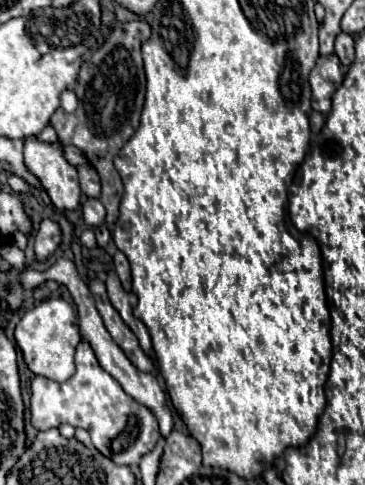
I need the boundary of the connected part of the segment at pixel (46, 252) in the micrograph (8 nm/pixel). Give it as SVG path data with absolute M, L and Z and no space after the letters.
M50 218L42 220L40 226L38 226L36 244L34 244L38 260L46 260L58 248L60 242L62 242L62 228L60 228L60 224L50 220Z

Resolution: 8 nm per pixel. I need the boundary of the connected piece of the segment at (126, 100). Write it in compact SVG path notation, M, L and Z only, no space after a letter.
M144 20L118 24L104 46L90 54L84 62L82 74L76 84L78 108L72 114L54 112L50 124L64 144L74 144L84 152L88 162L98 170L102 180L100 202L106 208L106 224L112 226L118 220L118 206L124 194L124 186L118 170L114 168L114 156L134 136L140 124L140 114L146 96L146 76L142 66L140 46L150 38L150 26Z

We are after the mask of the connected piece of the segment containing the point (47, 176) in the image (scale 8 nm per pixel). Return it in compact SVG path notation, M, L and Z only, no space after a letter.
M38 138L24 140L24 164L36 174L60 210L74 210L80 204L80 182L76 166L64 158L62 142L42 142Z

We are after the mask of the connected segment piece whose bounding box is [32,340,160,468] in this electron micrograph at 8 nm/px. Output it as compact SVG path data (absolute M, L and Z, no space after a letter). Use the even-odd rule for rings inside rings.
M84 340L80 342L80 350L76 350L76 372L72 378L66 382L54 382L44 376L36 376L32 380L32 424L38 430L50 430L60 424L90 430L92 444L98 452L116 464L126 464L130 468L136 468L140 458L152 452L160 438L156 416L146 406L130 398L122 386L98 366L90 344ZM118 436L124 436L124 442L120 452L114 452L112 442Z

